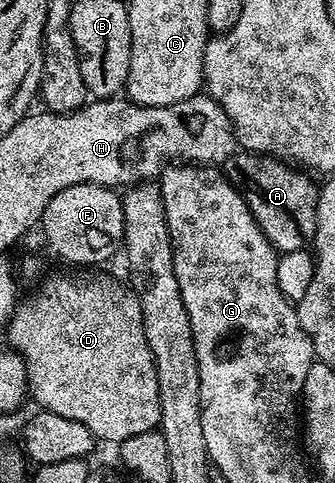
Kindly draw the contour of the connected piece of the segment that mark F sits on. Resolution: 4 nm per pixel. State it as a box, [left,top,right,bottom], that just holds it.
[40,184,125,268]

